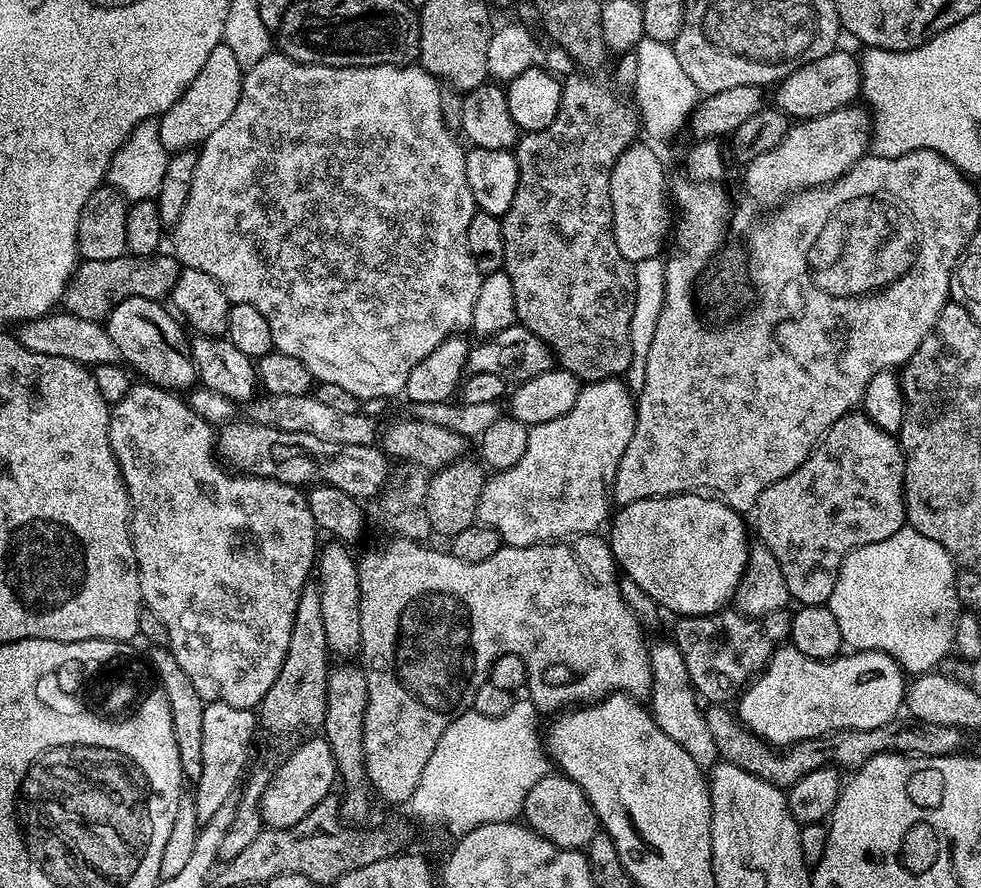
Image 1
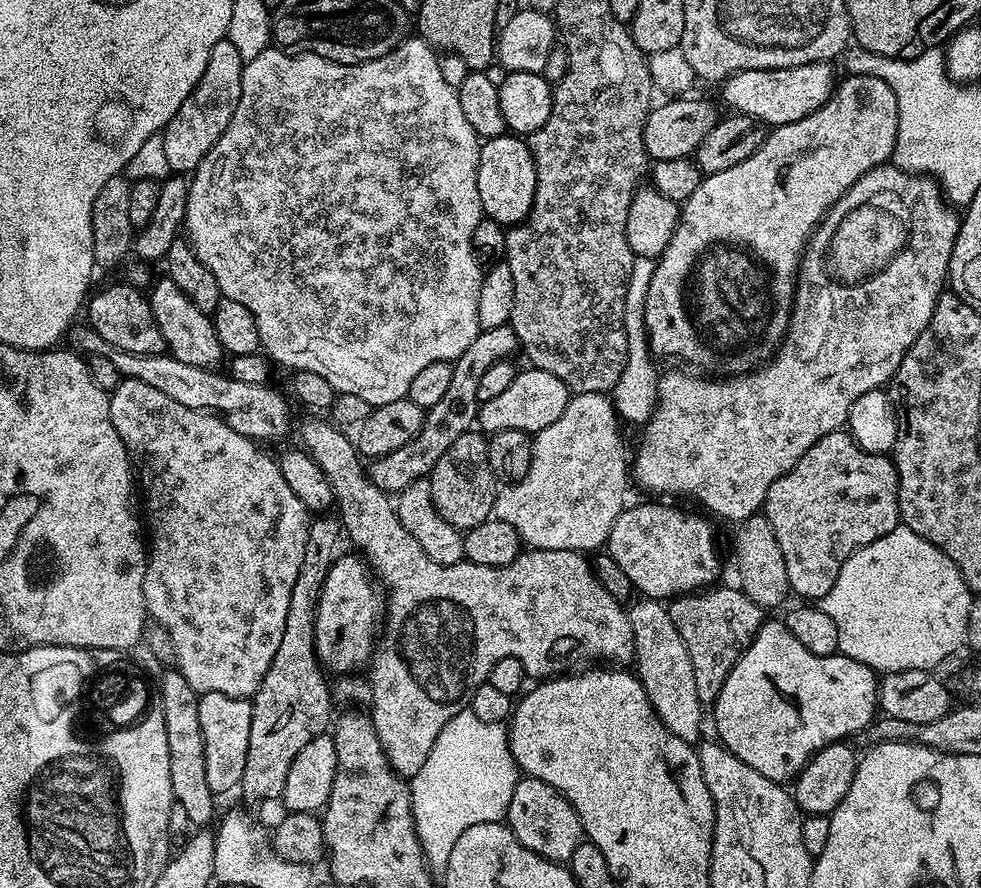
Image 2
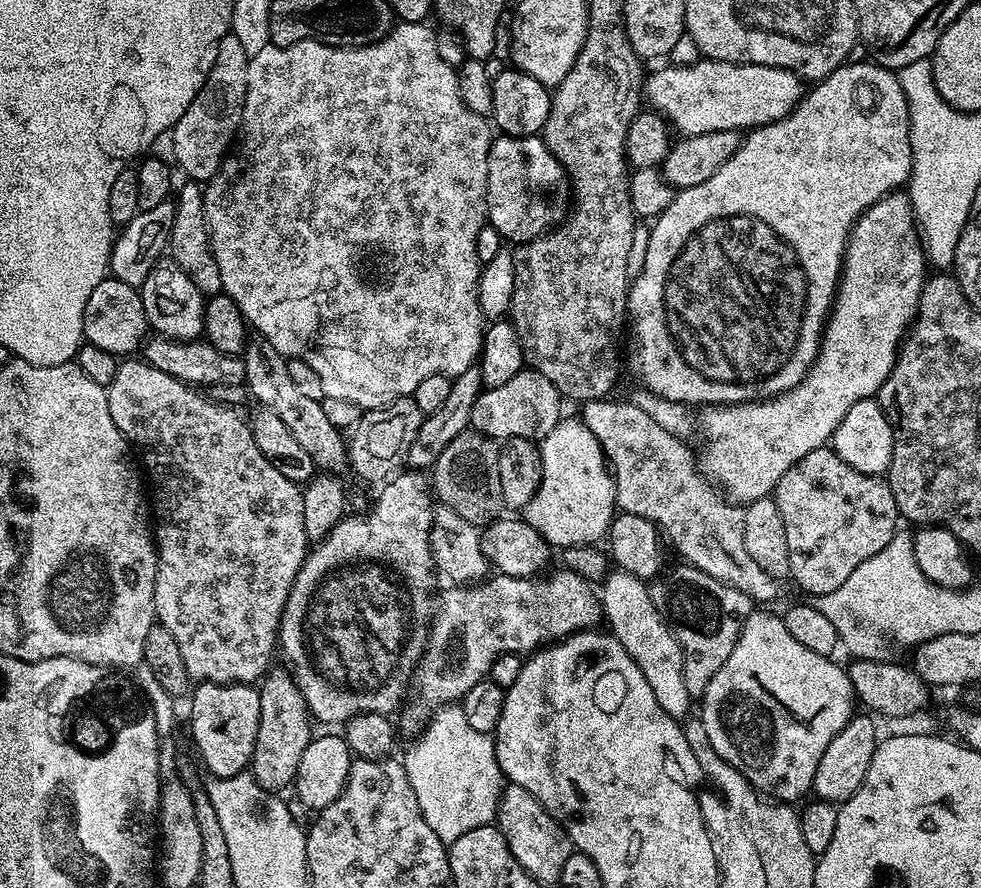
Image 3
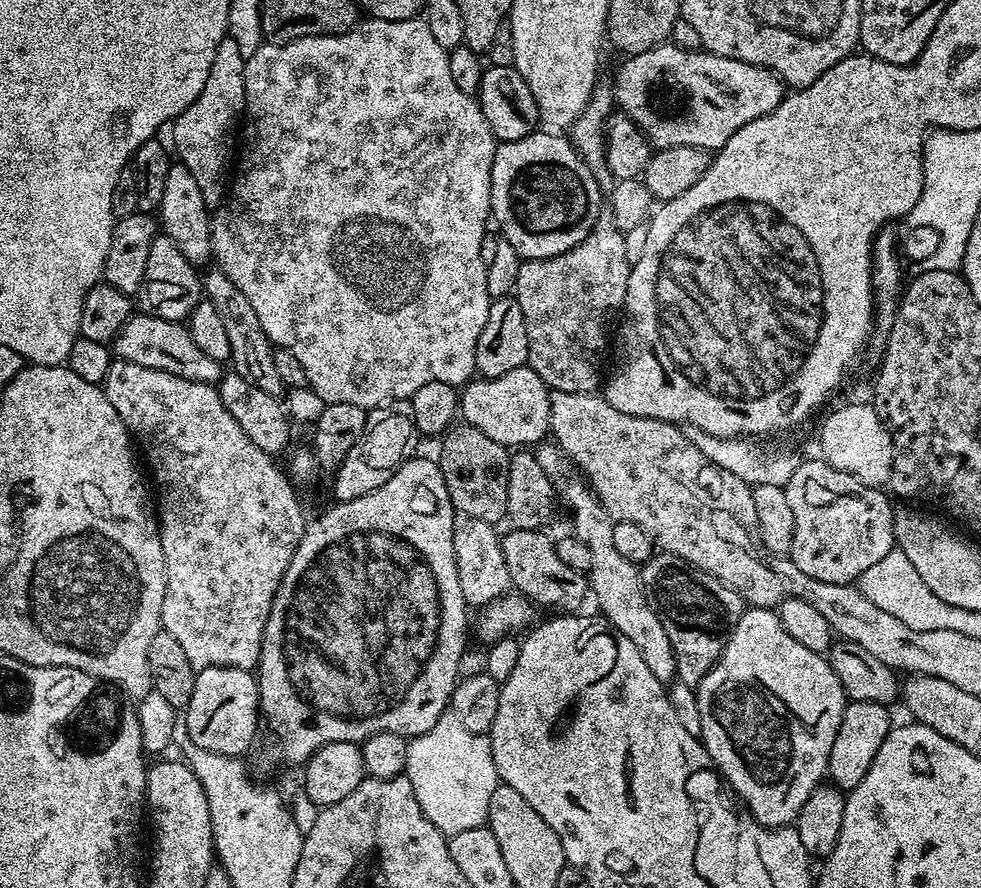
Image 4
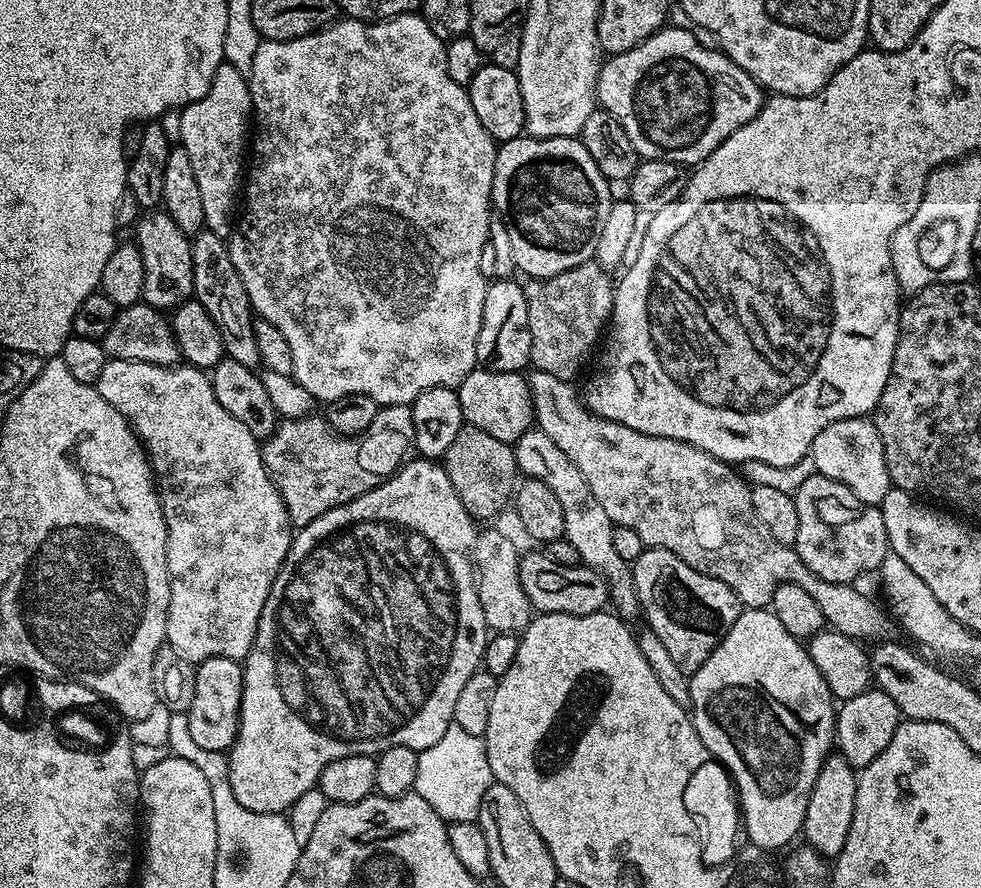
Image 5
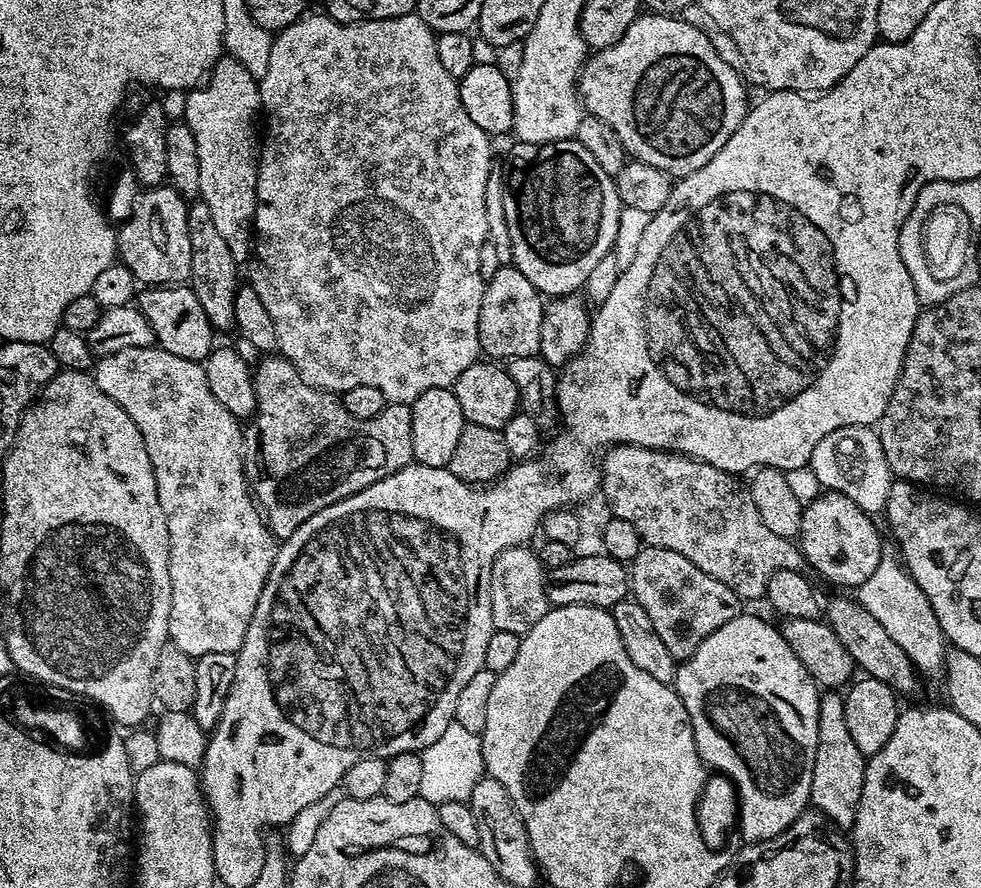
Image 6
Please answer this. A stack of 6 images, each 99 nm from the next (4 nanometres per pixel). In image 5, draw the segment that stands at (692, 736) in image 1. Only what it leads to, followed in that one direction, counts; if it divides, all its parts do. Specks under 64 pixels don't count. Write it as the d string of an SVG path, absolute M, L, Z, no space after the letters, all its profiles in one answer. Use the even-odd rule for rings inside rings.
M528 428L516 439L512 453L516 459L517 469L525 477L541 480L554 492L558 498L559 505L565 511L565 530L563 539L568 540L578 550L580 563L585 568L592 568L602 574L608 581L608 595L610 604L621 617L641 615L638 594L634 586L632 577L632 566L629 561L623 560L614 551L614 525L611 518L606 515L606 510L598 503L598 498L594 498L594 490L582 478L582 470L562 454L558 447L541 428Z

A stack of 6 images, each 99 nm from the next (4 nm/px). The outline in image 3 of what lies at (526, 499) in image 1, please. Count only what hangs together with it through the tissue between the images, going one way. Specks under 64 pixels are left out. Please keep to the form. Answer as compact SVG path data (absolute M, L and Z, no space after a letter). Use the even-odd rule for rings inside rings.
M564 418L538 445L541 452L541 484L522 509L522 519L534 526L534 530L538 530L538 534L542 534L548 545L556 550L603 541L618 509L616 482L598 438L590 434L583 419Z

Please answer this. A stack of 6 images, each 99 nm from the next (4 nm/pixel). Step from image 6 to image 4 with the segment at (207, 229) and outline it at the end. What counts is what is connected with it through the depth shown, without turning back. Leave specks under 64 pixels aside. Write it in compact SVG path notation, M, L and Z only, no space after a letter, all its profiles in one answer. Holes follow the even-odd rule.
M218 266L209 267L202 276L202 292L218 309L218 314L225 323L226 335L230 341L231 371L236 372L246 382L254 382L254 386L266 390L266 394L280 396L285 391L282 378L278 378L278 370L274 367L274 346L266 338L266 330L262 330L262 322L258 322L258 314L254 314L254 306L250 306L246 294L230 282L230 278Z

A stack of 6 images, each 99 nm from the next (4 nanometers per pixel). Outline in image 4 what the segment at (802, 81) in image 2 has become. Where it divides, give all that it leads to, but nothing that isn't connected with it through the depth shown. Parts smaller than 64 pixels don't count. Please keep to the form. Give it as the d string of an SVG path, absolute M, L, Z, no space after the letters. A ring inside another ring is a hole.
M671 42L625 59L616 76L614 100L619 111L629 116L643 130L653 149L674 146L698 146L718 150L742 126L770 114L784 101L786 85L775 72L757 64L738 62L734 58L722 58L712 52L687 52Z

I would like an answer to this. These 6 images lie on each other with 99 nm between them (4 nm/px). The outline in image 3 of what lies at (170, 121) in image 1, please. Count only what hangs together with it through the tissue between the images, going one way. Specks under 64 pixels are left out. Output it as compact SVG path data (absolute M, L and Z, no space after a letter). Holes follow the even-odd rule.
M231 34L216 43L214 66L202 82L202 90L186 106L186 114L170 129L172 136L172 156L176 159L175 167L185 172L192 182L207 182L220 169L226 153L233 147L240 126L240 115L246 98L246 74L249 57L242 50L242 42Z

